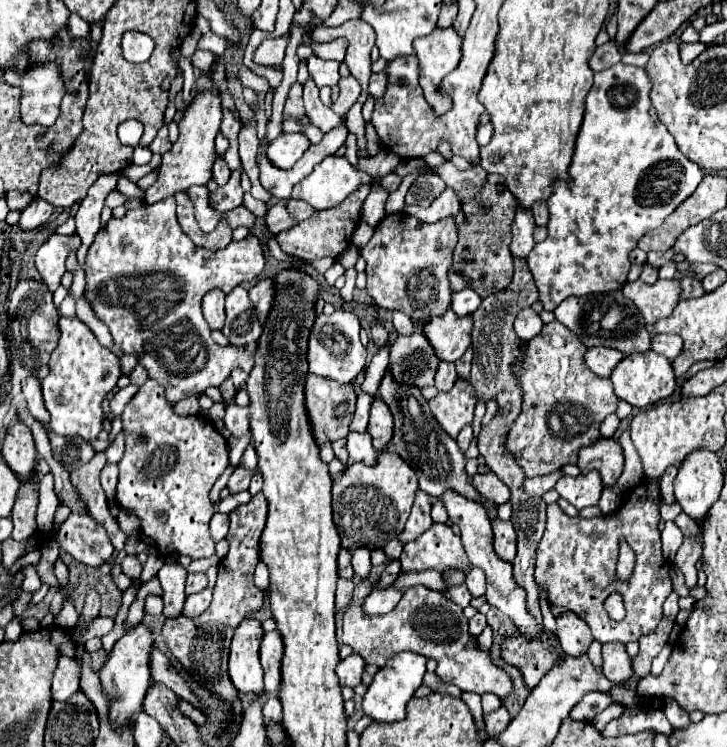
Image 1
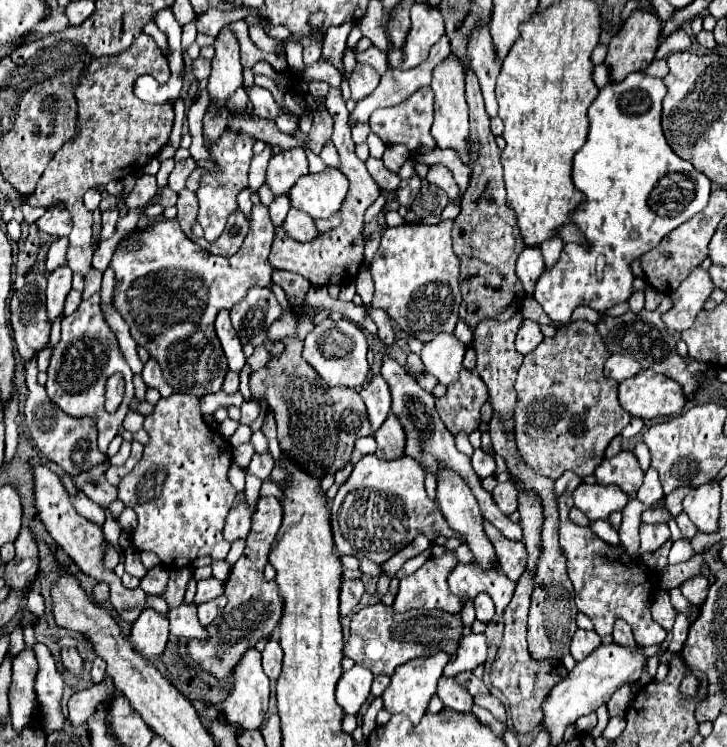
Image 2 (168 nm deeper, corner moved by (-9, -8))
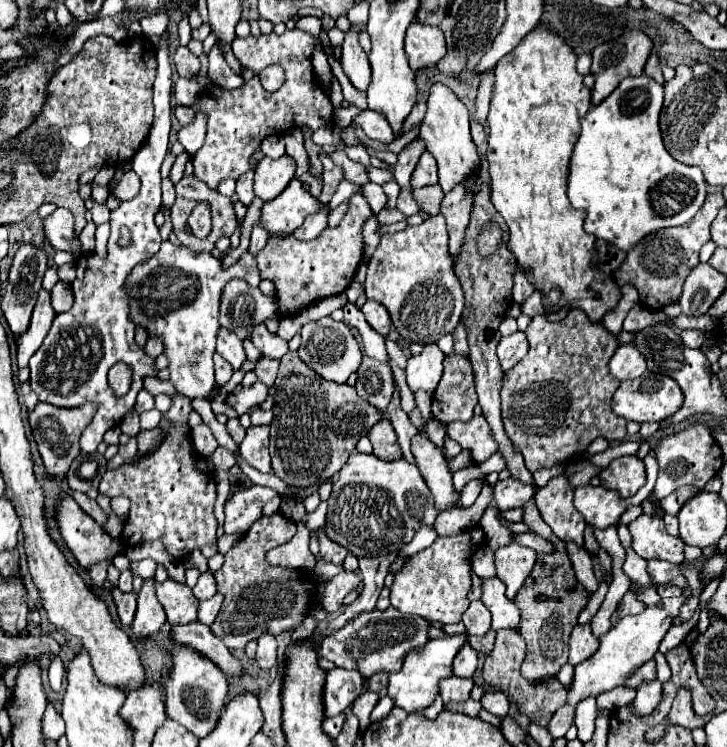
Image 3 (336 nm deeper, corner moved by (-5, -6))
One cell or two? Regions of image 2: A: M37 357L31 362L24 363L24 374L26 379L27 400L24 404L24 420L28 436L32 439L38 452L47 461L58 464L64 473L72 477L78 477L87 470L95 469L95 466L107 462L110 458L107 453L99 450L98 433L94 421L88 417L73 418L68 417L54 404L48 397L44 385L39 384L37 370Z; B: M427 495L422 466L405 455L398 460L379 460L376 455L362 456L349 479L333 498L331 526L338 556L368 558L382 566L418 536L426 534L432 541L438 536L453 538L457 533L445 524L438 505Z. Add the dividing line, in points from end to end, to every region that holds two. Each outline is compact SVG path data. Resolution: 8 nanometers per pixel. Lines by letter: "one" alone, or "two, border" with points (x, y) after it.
A: one
B: one

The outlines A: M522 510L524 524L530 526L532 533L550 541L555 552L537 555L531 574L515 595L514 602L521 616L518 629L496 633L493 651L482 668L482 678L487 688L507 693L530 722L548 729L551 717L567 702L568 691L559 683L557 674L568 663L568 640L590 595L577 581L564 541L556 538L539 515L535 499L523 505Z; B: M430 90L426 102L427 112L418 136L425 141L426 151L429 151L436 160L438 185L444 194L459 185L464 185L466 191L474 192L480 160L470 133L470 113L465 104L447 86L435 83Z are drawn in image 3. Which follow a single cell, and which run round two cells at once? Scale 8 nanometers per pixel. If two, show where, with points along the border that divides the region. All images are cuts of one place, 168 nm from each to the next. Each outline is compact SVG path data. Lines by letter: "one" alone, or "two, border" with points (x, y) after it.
A: two, border (518, 630), (525, 643), (525, 657), (519, 670), (522, 676), (531, 683), (556, 677)
B: one

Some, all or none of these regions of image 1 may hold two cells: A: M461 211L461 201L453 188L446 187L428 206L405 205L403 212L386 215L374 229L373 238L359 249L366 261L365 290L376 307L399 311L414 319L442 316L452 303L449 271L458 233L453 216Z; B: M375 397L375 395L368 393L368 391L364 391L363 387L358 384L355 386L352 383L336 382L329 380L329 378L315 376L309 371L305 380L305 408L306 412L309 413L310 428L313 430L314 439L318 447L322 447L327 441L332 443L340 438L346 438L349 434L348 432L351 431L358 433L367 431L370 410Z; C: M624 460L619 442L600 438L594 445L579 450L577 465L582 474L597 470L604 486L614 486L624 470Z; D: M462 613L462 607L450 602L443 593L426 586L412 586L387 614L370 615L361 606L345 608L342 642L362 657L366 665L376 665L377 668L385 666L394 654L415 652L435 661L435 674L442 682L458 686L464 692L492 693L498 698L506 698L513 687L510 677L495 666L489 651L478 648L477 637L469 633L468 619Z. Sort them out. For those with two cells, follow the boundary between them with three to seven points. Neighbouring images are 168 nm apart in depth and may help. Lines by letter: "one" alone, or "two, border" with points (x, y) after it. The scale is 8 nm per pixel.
A: two, border (403, 211), (427, 222), (433, 222), (446, 216), (452, 217)
B: two, border (354, 385), (356, 403), (348, 427), (350, 431)
C: one
D: one

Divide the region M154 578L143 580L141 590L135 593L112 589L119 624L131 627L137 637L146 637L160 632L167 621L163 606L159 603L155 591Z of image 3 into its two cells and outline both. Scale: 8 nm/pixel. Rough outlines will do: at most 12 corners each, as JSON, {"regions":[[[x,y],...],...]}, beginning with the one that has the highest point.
{"regions":[[[154,578],[143,580],[131,630],[160,632],[167,621]],[[112,589],[119,624],[131,627],[135,593]]]}

